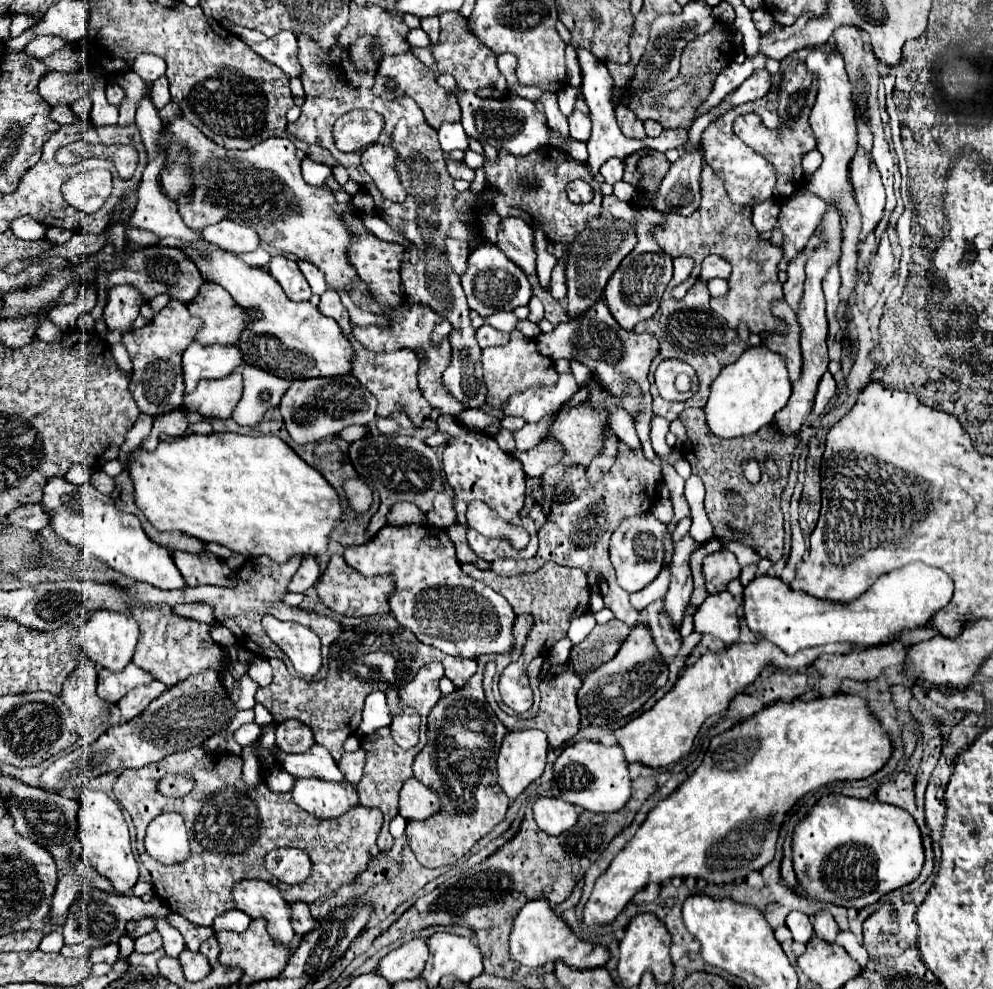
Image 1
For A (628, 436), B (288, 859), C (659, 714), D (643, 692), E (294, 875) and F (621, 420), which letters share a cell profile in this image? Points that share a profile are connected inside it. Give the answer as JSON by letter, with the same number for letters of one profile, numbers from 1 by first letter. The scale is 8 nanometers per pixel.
{"A":1,"B":2,"C":3,"D":4,"E":2,"F":1}

